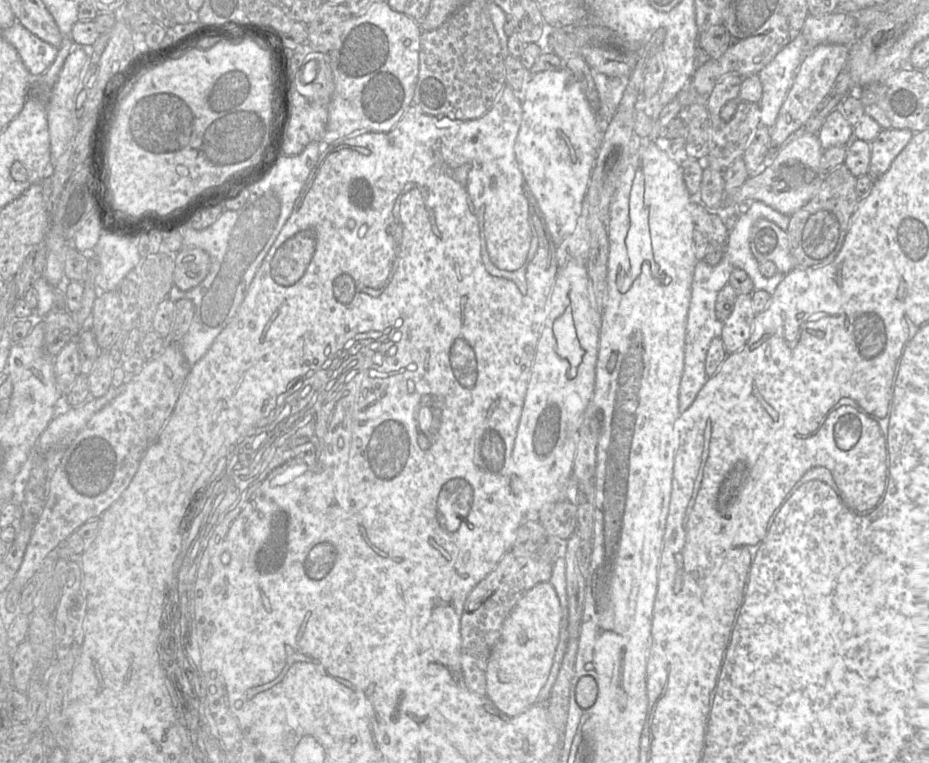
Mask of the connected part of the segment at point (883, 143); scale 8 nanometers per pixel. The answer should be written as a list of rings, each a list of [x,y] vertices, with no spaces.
[[[881,129],[877,137],[870,142],[871,158],[867,175],[872,180],[880,178],[913,135],[908,129]]]

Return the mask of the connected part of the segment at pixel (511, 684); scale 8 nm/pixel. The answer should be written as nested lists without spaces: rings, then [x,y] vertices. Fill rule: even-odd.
[[[541,582],[530,589],[504,621],[501,635],[488,659],[486,668],[486,696],[494,707],[506,716],[518,716],[538,703],[538,695],[545,685],[560,638],[562,607],[550,582]]]

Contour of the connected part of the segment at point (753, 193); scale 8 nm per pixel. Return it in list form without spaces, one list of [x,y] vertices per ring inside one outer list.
[[[804,131],[794,133],[786,144],[769,153],[768,161],[757,173],[751,174],[738,189],[728,191],[724,203],[739,205],[746,200],[761,201],[778,212],[791,216],[818,192],[828,173],[821,168],[823,151],[817,134]]]

